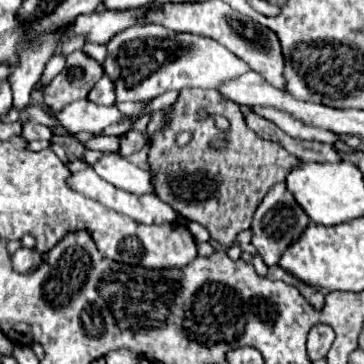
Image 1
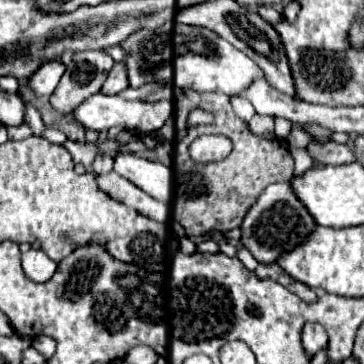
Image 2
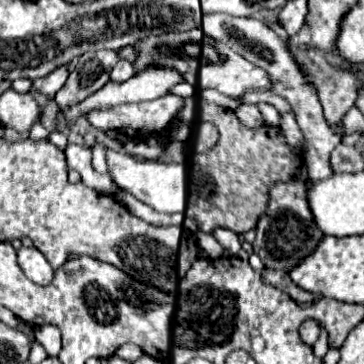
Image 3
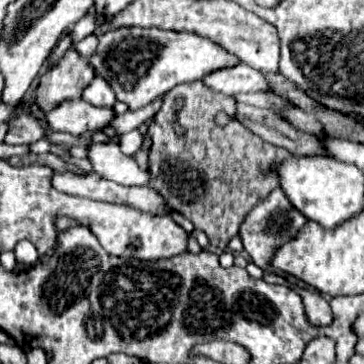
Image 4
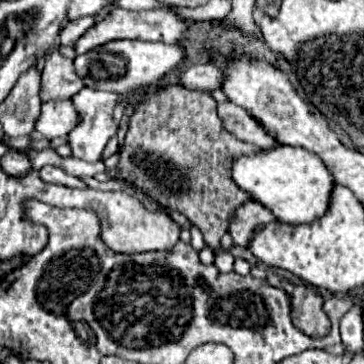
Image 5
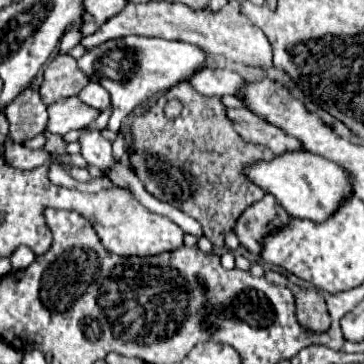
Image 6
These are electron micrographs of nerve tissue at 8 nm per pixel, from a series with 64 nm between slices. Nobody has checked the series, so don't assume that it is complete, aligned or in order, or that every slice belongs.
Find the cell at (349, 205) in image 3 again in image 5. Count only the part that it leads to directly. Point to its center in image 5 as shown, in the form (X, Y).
(291, 180)

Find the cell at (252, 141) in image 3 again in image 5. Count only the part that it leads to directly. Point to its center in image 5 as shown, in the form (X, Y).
(174, 149)

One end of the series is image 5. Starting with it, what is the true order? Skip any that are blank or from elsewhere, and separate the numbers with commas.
5, 6, 4, 1, 2, 3

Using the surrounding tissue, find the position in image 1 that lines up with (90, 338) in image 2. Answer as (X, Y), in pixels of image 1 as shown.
(75, 341)

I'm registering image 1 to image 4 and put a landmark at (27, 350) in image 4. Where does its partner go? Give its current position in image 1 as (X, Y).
(21, 352)

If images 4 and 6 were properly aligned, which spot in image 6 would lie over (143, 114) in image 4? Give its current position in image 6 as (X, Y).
(138, 113)

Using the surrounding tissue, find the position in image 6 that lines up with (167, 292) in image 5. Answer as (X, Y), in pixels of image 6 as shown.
(168, 291)

